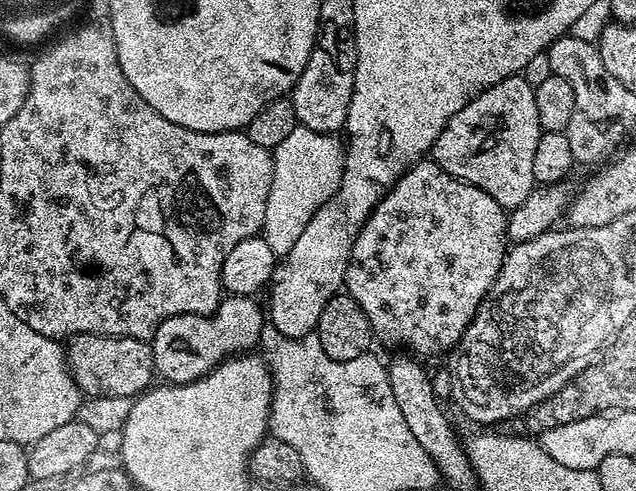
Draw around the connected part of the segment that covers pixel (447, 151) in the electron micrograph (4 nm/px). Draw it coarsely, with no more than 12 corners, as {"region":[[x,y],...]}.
{"region":[[510,76],[449,118],[430,155],[503,209],[537,187],[534,87]]}

